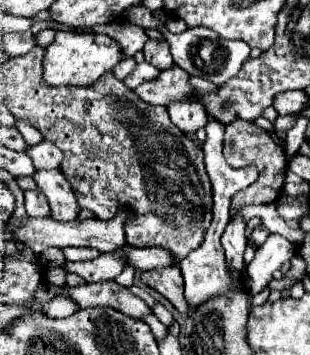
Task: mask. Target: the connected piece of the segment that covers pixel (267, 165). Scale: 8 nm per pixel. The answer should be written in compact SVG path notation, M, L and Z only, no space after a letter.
M236 119L234 123L226 125L226 135L224 135L224 157L230 163L230 167L248 167L254 165L258 169L258 179L254 185L238 191L232 199L232 211L242 205L260 205L260 203L274 203L284 187L284 177L288 169L288 157L284 149L260 127L254 123L246 123L242 119Z

